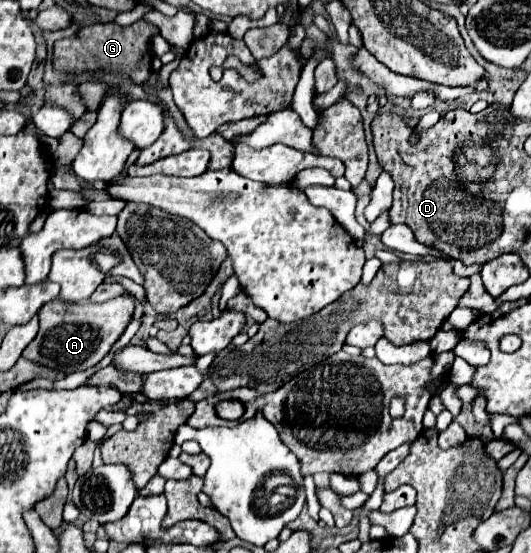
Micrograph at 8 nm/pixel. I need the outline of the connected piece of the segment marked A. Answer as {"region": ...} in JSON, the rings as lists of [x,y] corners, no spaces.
{"region":[[[121,295],[109,299],[105,303],[65,303],[61,299],[53,299],[39,309],[39,333],[23,351],[25,359],[43,363],[51,369],[59,369],[63,373],[75,373],[97,365],[113,347],[113,343],[121,337],[125,327],[133,317],[133,297]]]}

